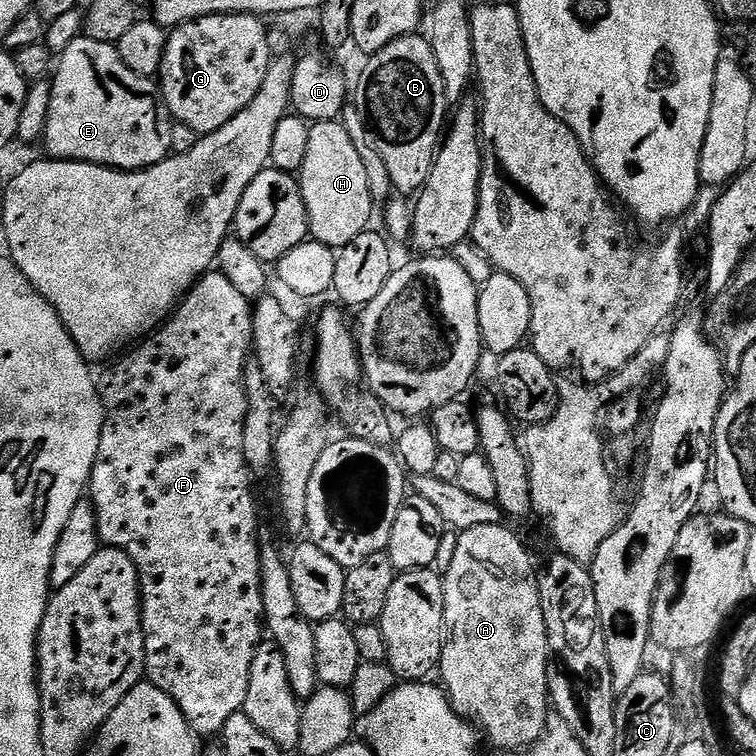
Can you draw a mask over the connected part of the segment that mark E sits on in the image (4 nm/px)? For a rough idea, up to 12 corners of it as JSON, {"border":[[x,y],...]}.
{"border":[[83,34],[42,148],[136,172],[172,152],[157,81]]}

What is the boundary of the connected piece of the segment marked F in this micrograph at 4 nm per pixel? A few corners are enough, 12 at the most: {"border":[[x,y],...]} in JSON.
{"border":[[218,270],[98,376],[87,491],[193,733],[266,632],[252,304]]}

